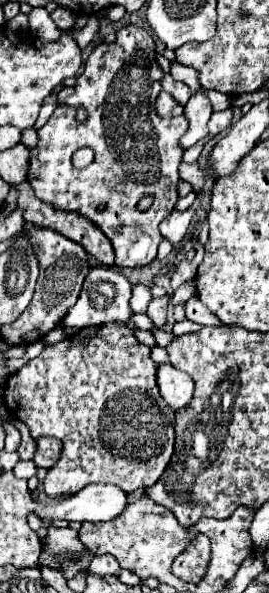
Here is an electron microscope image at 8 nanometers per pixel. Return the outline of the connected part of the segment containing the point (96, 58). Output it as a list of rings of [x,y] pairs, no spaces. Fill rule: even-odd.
[[[127,25],[119,29],[115,43],[99,43],[89,55],[85,71],[77,77],[77,83],[73,87],[63,87],[57,93],[57,109],[53,111],[47,125],[37,131],[39,143],[31,151],[29,161],[27,181],[33,187],[35,195],[41,201],[53,205],[53,209],[79,213],[99,225],[99,229],[105,233],[115,249],[117,267],[145,267],[157,257],[157,247],[163,241],[159,233],[159,223],[173,211],[179,199],[177,167],[183,157],[179,139],[187,131],[187,119],[163,119],[155,113],[155,99],[161,93],[163,77],[163,71],[155,57],[157,53],[153,37],[137,25]],[[79,107],[87,111],[87,119],[83,123],[75,119],[75,111]],[[81,147],[91,147],[95,151],[95,161],[85,169],[75,169],[71,165],[71,155]],[[147,195],[153,197],[153,203],[149,209],[141,211],[137,205]],[[99,203],[107,205],[105,211],[97,211]]]

